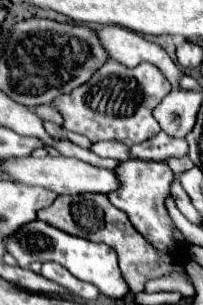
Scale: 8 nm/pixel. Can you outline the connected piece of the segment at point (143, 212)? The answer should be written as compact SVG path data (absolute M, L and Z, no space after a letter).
M130 159L120 163L116 169L116 177L120 179L120 191L112 191L108 197L118 209L124 209L136 229L144 235L144 239L152 241L156 251L166 253L166 255L186 255L186 245L178 243L174 239L176 223L172 221L168 209L166 209L166 199L172 195L170 187L174 183L174 171L166 163L148 163L148 161L138 161Z

